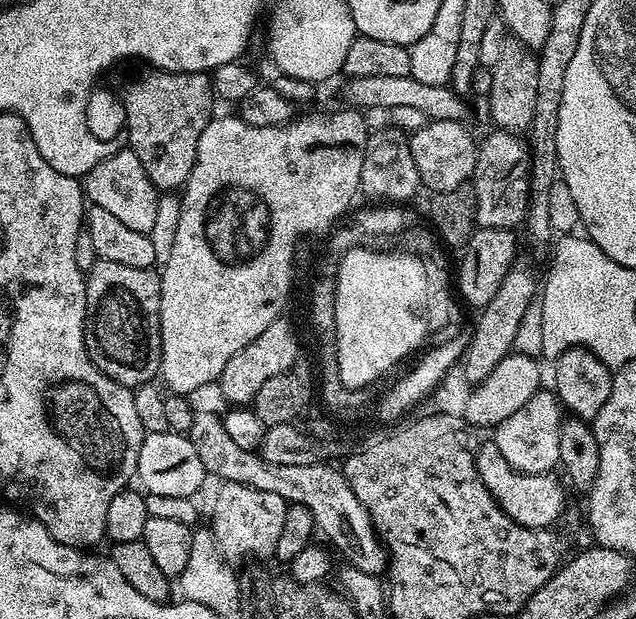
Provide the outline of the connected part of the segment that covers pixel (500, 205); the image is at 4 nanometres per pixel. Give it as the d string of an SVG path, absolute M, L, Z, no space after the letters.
M499 128L491 131L478 142L476 151L476 167L470 179L470 185L476 191L476 225L486 230L515 231L516 225L523 223L528 216L528 200L530 187L528 184L528 163L530 161L530 147L519 133Z

